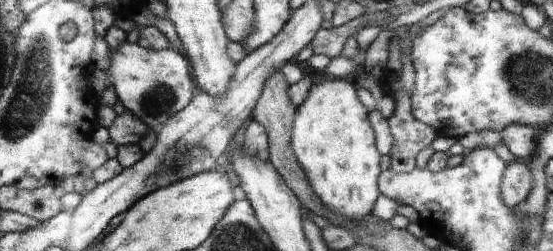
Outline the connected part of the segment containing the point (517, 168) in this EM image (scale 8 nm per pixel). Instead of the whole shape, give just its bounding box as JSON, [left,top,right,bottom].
[500,161,533,208]

